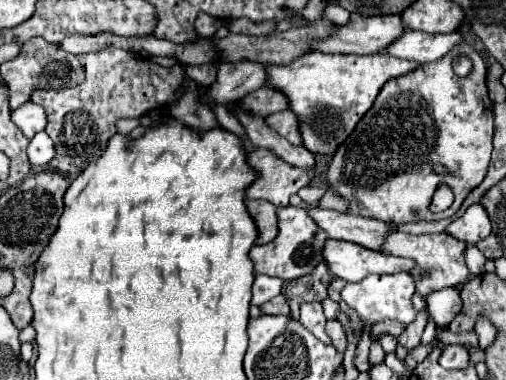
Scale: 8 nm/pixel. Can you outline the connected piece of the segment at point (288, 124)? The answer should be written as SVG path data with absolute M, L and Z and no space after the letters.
M283 110L283 112L275 112L271 116L265 118L267 126L273 128L279 136L287 138L291 144L299 146L301 138L299 138L299 120L295 118L295 114L291 110Z

